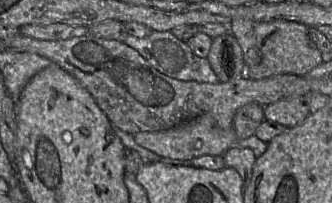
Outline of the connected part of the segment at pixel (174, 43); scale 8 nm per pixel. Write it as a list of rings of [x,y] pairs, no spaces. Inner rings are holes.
[[[152,31],[144,38],[128,35],[124,42],[135,49],[151,66],[171,78],[212,84],[219,82],[208,59],[194,54],[189,45],[178,39],[172,31]]]

